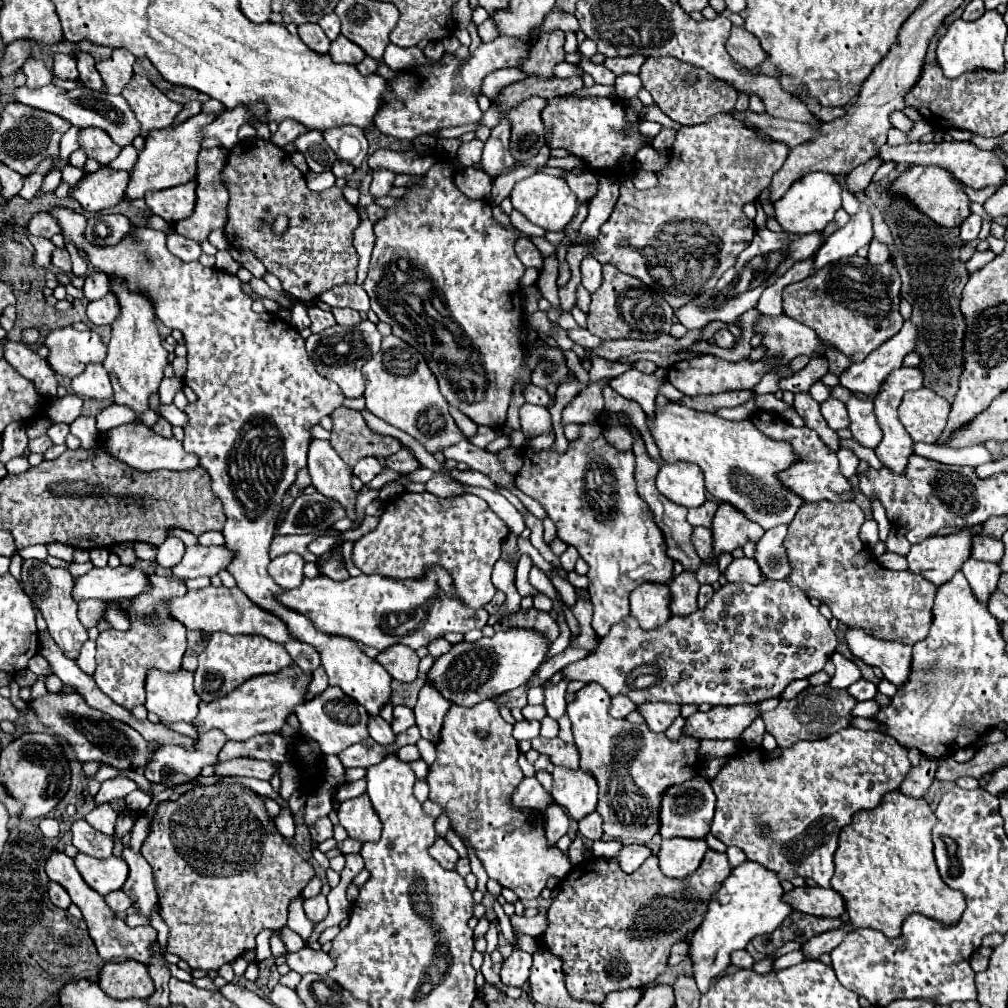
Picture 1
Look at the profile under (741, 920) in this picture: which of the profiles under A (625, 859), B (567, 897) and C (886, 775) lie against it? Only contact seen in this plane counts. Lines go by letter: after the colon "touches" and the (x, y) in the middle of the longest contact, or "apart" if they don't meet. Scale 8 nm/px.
A: apart
B: touches (711, 899)
C: touches (766, 867)

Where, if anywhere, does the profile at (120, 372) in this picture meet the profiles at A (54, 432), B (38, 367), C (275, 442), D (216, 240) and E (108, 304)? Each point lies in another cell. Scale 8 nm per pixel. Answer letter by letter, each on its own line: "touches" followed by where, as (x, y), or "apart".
A: apart
B: apart
C: touches (138, 294)
D: apart
E: touches (118, 306)

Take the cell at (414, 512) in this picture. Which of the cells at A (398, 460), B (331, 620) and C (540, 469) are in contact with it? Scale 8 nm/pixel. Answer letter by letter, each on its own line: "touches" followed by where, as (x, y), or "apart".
A: apart
B: touches (422, 577)
C: apart

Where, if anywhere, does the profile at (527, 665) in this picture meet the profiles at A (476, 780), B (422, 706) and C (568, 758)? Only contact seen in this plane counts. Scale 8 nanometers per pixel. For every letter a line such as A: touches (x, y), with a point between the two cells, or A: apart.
A: touches (474, 705)
B: touches (439, 690)
C: apart

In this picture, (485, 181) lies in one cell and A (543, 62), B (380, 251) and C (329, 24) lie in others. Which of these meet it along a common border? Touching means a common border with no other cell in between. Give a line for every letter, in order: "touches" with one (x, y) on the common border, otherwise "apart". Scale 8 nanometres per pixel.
A: apart
B: touches (464, 193)
C: apart

